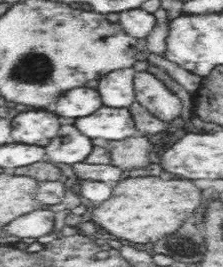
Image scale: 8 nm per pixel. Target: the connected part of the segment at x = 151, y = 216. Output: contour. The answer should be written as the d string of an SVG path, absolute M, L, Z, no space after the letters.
M145 176L145 177L127 177L124 179L121 179L118 181L119 184L115 186L113 184L113 192L111 194L111 197L108 200L105 200L105 202L91 207L88 217L96 224L99 224L102 228L107 230L107 232L111 232L113 236L116 236L117 239L125 238L125 240L129 240L129 242L134 242L135 244L154 244L159 240L160 238L163 238L164 236L167 236L167 234L173 234L179 232L179 228L182 224L186 223L187 218L194 215L197 208L200 207L202 202L202 190L199 189L191 180L187 179L171 179L171 180L162 180L160 177L156 176Z

